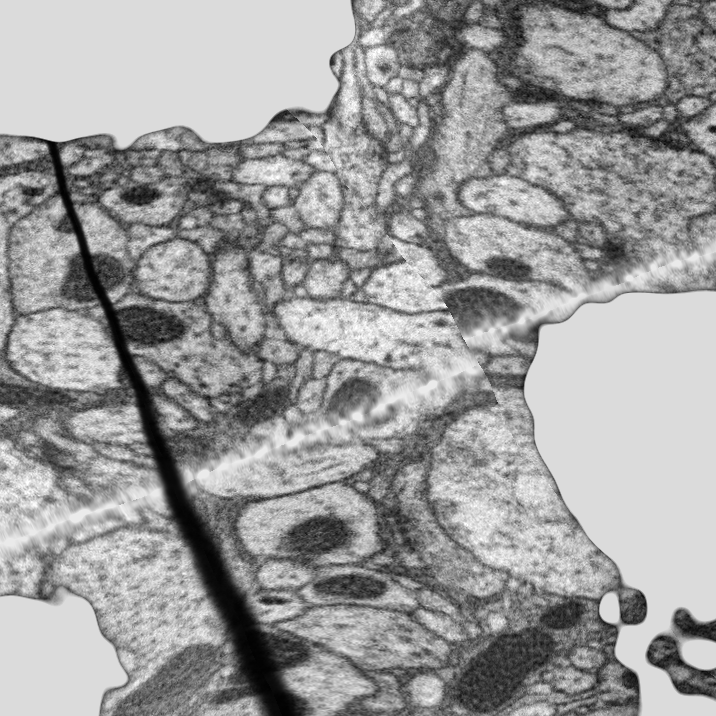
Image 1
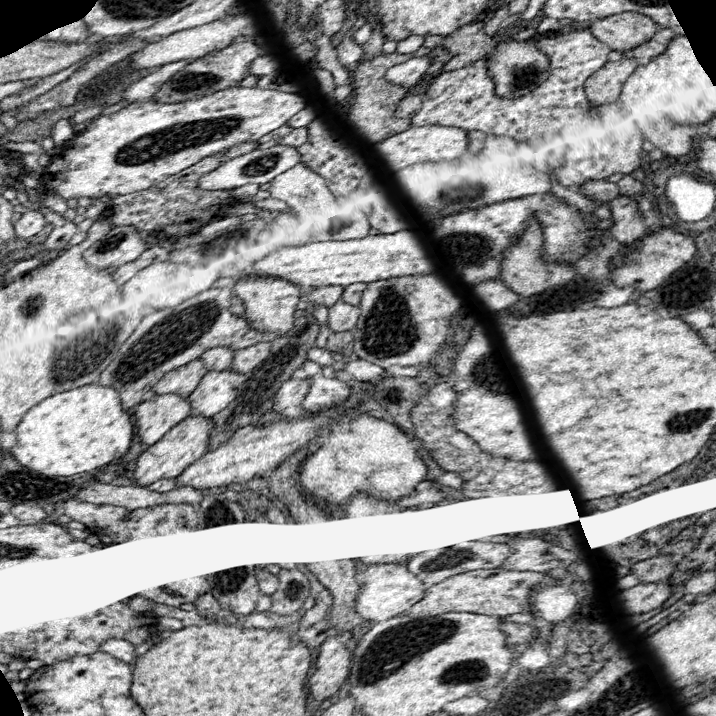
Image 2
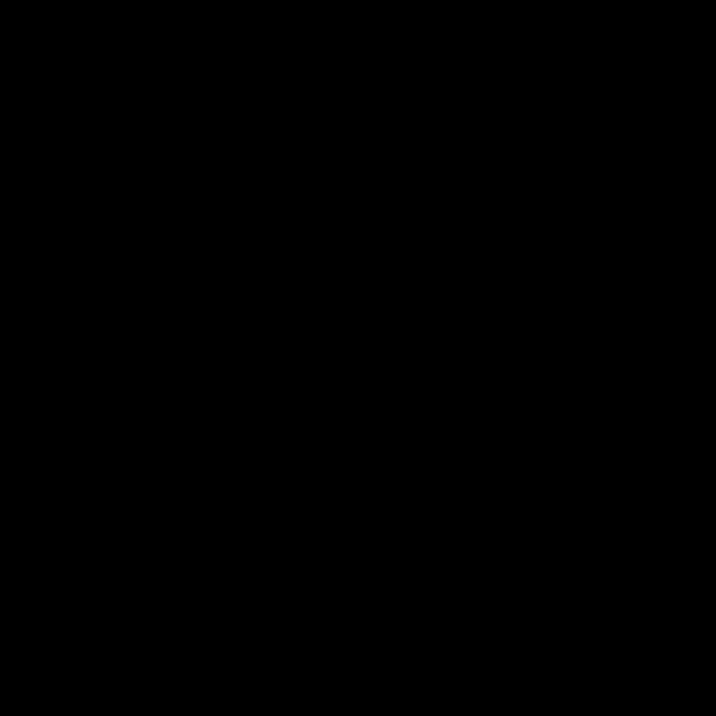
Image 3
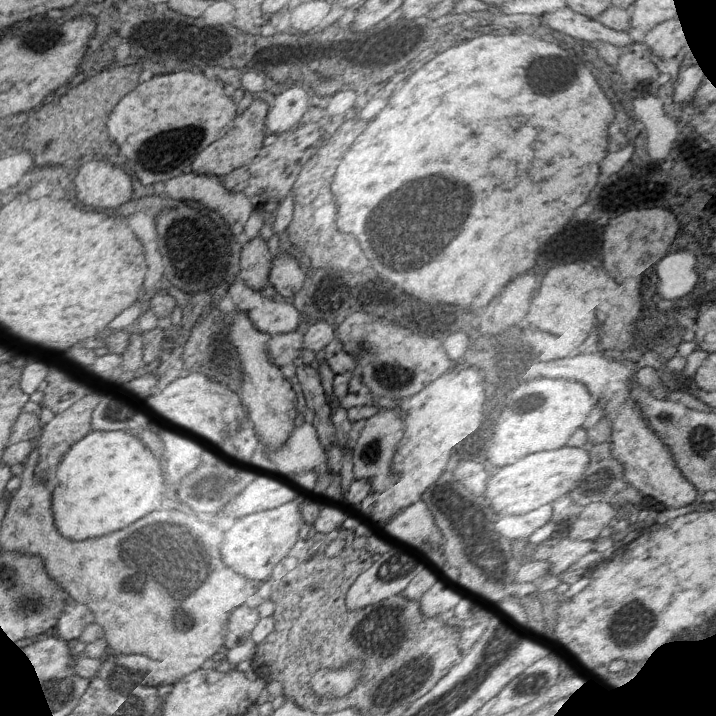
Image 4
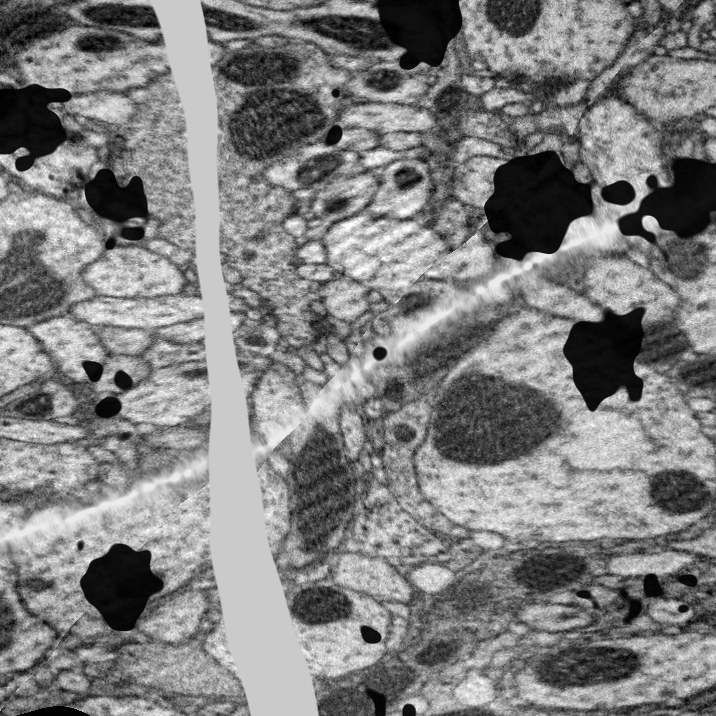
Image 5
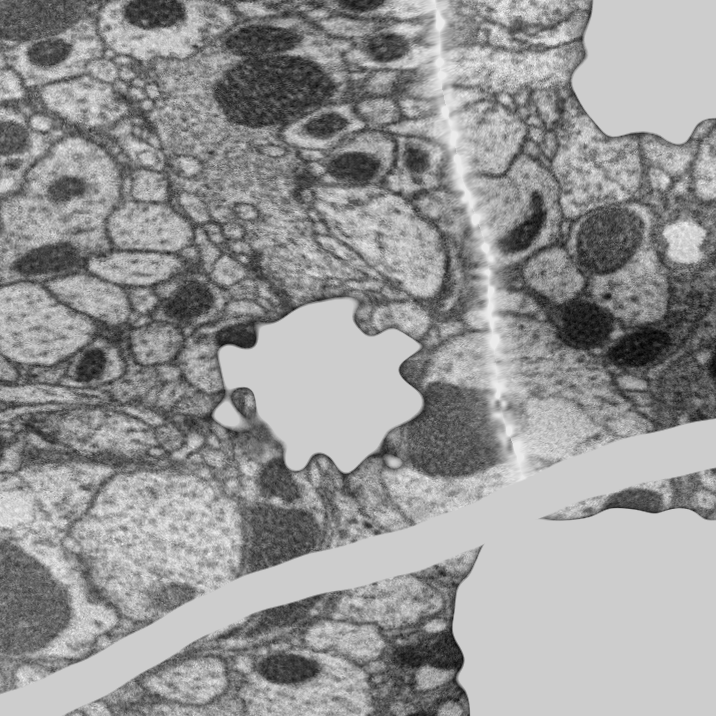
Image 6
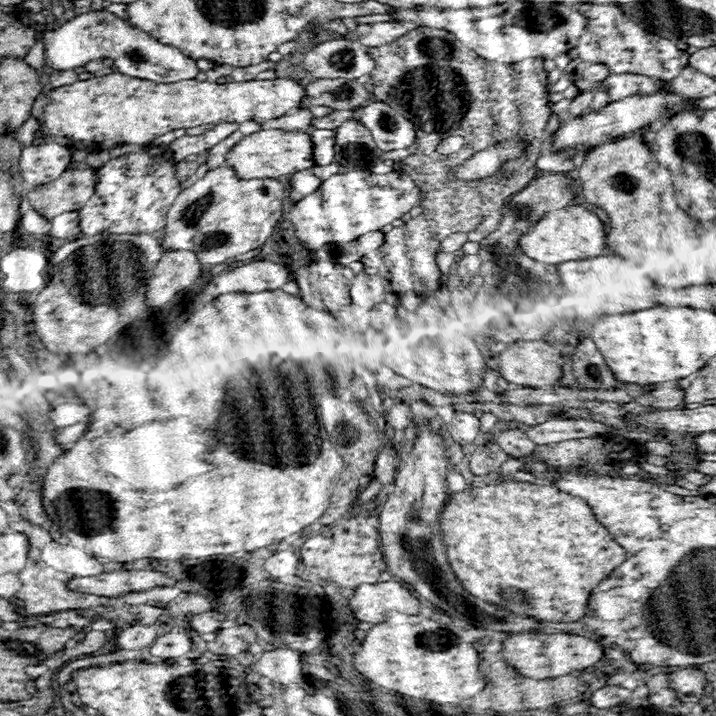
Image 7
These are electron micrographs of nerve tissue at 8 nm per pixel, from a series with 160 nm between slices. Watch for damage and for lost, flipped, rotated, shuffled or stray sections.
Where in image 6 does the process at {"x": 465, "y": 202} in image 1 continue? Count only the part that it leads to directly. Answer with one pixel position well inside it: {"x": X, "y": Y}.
{"x": 483, "y": 137}

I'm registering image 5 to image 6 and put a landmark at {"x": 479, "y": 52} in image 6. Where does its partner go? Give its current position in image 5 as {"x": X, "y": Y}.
{"x": 480, "y": 105}

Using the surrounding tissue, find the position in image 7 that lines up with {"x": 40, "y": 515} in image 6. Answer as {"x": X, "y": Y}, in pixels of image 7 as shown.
{"x": 665, "y": 541}

